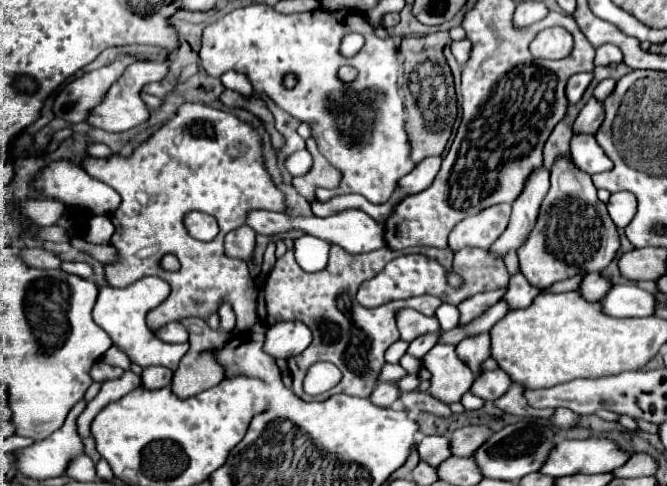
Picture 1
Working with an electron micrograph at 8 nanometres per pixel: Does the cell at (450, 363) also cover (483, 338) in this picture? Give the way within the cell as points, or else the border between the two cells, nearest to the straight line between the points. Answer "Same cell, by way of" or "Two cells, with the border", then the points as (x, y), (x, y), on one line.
Two cells, with the border (456, 346), (459, 359), (466, 363), (467, 367), (471, 368), (476, 377)

